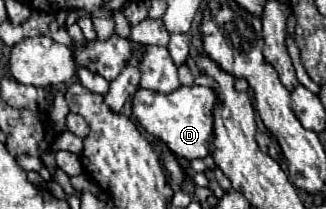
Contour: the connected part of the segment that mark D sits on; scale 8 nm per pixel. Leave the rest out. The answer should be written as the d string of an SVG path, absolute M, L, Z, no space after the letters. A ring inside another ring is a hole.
M178 87L176 91L162 95L162 93L154 93L154 91L146 91L146 89L138 89L134 93L134 101L132 101L132 111L134 117L142 123L142 127L162 139L170 151L182 159L204 159L206 155L212 153L214 145L214 109L220 105L220 99L216 95L214 89L210 87Z

